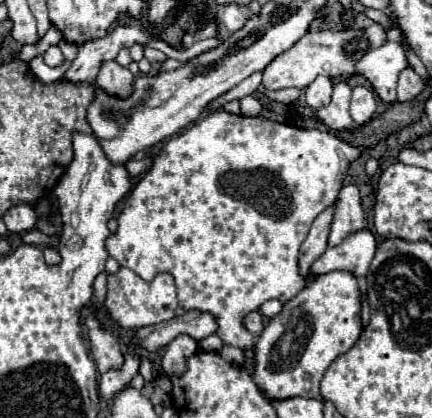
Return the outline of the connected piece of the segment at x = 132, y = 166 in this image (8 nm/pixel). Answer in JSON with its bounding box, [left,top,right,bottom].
[126,156,152,178]

